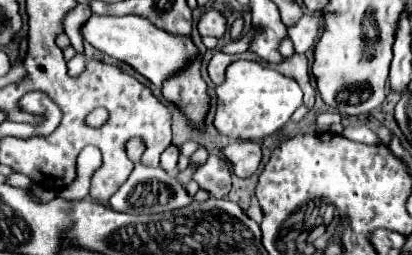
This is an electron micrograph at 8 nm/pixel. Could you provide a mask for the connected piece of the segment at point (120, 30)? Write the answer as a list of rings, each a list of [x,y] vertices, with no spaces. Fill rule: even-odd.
[[[90,16],[90,20],[82,28],[82,36],[96,50],[106,52],[108,56],[130,64],[136,72],[148,78],[154,86],[162,86],[168,78],[182,72],[198,58],[198,48],[188,36],[170,34],[166,30],[156,28],[150,20],[142,16]]]

